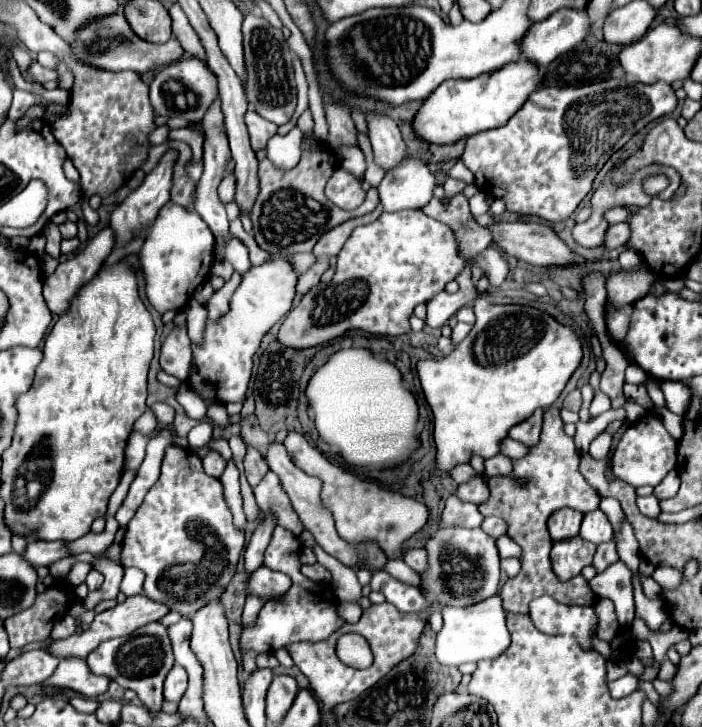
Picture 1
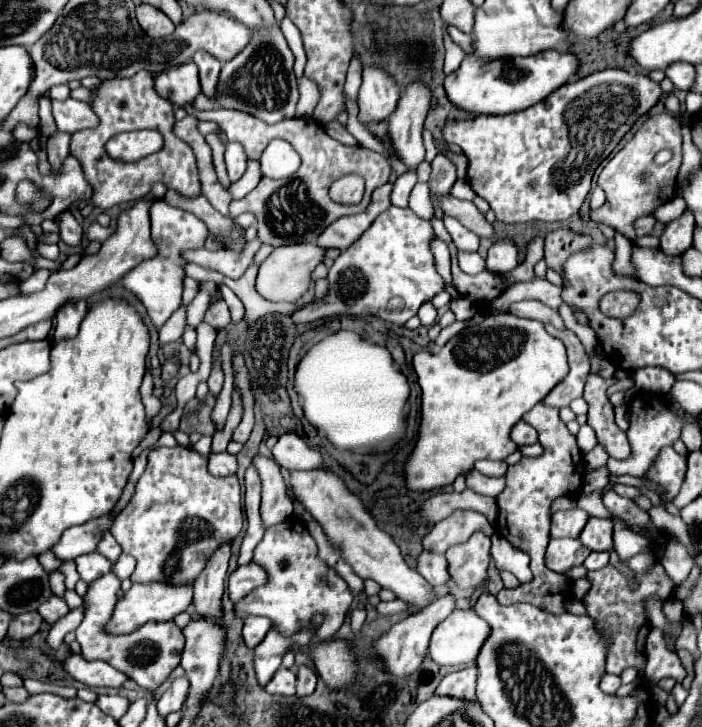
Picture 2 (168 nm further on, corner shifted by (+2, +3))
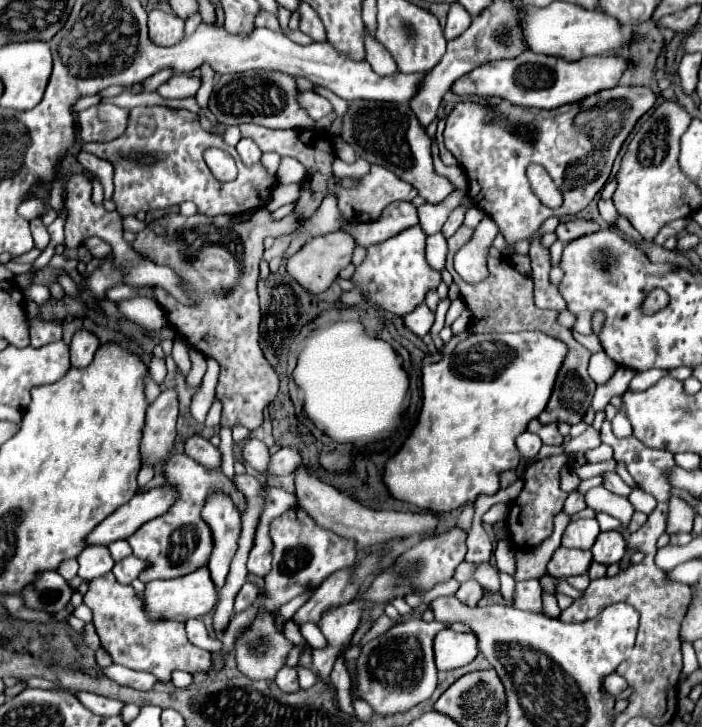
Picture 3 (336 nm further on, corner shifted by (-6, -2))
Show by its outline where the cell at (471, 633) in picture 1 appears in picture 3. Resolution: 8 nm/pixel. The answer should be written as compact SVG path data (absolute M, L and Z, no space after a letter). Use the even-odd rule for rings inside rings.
M442 629L434 639L438 671L450 671L472 663L478 655L478 639L474 633L456 633Z

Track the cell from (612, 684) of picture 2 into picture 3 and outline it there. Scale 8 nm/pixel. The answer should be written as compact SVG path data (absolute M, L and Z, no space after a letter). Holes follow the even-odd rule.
M610 673L608 677L604 677L604 689L610 693L610 695L618 695L618 693L622 693L626 687L628 687L628 683L626 683L626 679L622 679L620 675L616 675L616 673Z

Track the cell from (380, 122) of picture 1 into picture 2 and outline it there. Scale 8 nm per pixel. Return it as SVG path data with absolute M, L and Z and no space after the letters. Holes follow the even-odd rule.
M366 66L362 72L362 86L358 94L358 120L362 124L386 122L400 100L398 86L394 80L372 66Z

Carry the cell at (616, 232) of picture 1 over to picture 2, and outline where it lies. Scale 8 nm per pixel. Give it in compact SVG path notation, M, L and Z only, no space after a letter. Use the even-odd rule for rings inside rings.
M642 216L642 218L638 218L638 220L634 222L636 236L646 236L646 234L650 234L650 230L652 230L654 224L656 224L656 220L654 220L652 216Z

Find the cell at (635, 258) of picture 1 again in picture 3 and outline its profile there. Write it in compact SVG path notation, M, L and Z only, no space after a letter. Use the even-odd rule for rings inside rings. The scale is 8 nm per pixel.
M600 199L598 201L598 209L600 209L600 215L602 215L602 219L606 223L614 223L614 219L618 217L618 211L616 211L612 199Z

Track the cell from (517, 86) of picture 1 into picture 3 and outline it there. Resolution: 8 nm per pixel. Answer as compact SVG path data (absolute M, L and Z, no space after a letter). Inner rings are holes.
M524 51L518 59L504 59L486 63L466 75L462 75L452 91L456 95L482 95L482 97L502 97L520 107L556 109L566 103L578 103L602 89L612 89L618 85L622 75L630 69L630 59L622 55L600 55L582 57L578 61L564 61L552 55L540 55L534 51Z

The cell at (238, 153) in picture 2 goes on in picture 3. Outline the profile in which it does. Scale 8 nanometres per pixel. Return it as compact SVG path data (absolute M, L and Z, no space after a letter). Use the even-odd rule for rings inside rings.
M246 137L240 139L240 143L236 145L236 149L238 149L240 159L242 159L246 165L256 163L256 161L260 161L260 157L262 157L262 151L258 149L258 145L256 145L252 139L246 139Z

